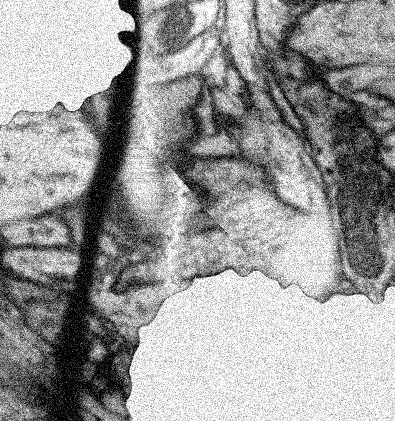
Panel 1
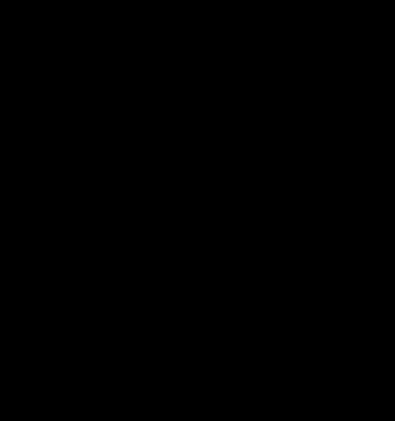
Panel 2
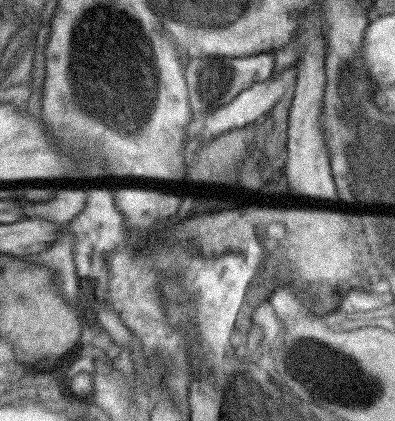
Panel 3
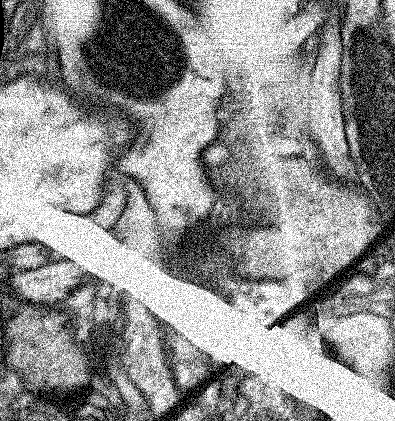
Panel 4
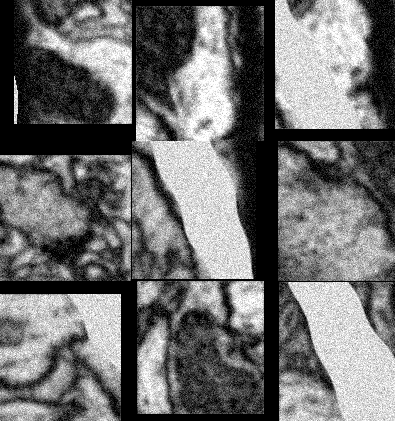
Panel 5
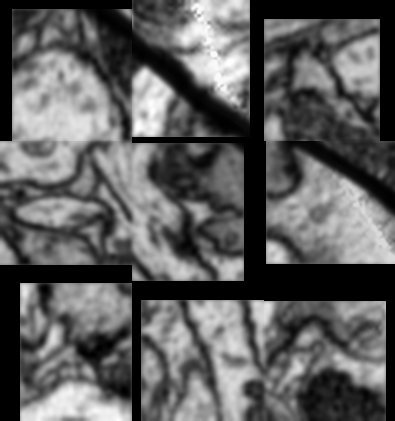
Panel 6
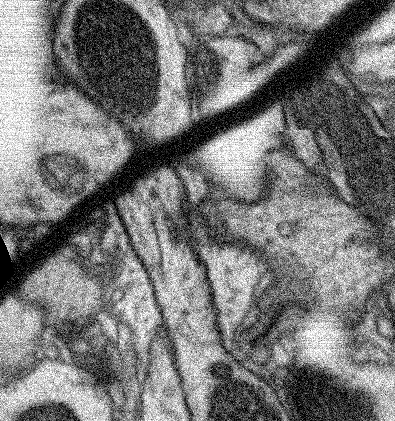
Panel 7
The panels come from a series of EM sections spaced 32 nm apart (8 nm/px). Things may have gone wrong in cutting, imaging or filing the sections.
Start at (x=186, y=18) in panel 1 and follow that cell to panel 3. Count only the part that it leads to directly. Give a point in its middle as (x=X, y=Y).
(x=214, y=82)

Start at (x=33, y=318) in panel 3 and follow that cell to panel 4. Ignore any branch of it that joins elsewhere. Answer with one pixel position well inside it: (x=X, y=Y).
(x=38, y=339)

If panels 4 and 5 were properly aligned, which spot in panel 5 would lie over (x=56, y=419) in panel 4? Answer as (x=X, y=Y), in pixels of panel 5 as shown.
(x=58, y=270)

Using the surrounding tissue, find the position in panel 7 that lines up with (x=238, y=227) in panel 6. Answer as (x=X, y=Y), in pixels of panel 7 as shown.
(x=226, y=213)

